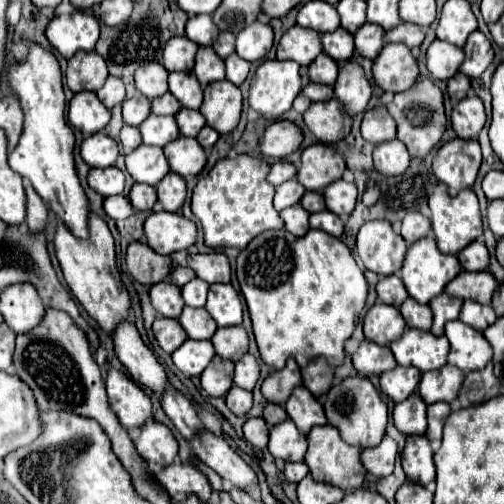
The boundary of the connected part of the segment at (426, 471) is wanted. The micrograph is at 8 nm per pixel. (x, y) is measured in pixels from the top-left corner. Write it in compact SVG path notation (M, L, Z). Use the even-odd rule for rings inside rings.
M408 437L406 447L402 451L402 469L406 477L418 485L428 485L436 477L432 447L430 441L422 437Z

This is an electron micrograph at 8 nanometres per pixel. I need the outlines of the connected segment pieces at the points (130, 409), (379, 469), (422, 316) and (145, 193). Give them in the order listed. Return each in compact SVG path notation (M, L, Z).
M108 371L106 391L112 411L126 429L140 429L144 421L152 419L150 397L122 371Z
M386 435L380 445L364 449L364 453L360 455L360 461L362 461L364 469L370 475L374 475L378 479L388 477L394 471L394 461L396 461L396 443L394 443L394 439Z
M408 297L404 301L404 305L400 307L400 311L402 311L402 317L406 319L408 327L420 329L420 331L428 331L432 327L432 311L428 305L420 305L418 301Z
M134 183L132 191L130 191L130 203L138 211L152 211L152 207L156 203L156 189L150 185L144 185L144 183Z

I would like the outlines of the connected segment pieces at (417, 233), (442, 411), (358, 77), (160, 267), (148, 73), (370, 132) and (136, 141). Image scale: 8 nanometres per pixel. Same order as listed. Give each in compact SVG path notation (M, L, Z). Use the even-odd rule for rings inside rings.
M408 213L408 217L404 217L402 221L402 237L408 245L416 243L418 239L426 237L432 233L432 225L430 219L426 219L422 213Z
M432 403L428 405L428 431L426 437L430 441L440 441L442 439L442 427L446 417L450 415L450 405L448 403Z
M344 61L338 69L338 79L334 83L336 99L340 99L350 115L358 115L366 109L372 97L372 87L364 75L364 69L358 63Z
M130 243L126 265L130 275L142 285L154 285L164 281L172 271L172 259L168 255L154 253L146 243Z
M150 61L136 71L136 89L148 99L164 95L168 91L168 71L160 63Z
M374 107L364 113L362 137L372 145L392 141L396 137L396 121L392 121L386 107Z
M124 125L122 131L120 131L120 143L124 147L126 153L134 151L140 143L142 143L142 135L138 131L138 127L130 127L130 125Z

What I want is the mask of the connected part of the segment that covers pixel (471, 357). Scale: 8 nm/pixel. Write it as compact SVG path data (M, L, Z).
M460 319L448 321L446 337L452 345L448 363L462 369L464 373L484 369L486 363L492 359L492 347L484 339L484 335L464 325Z

